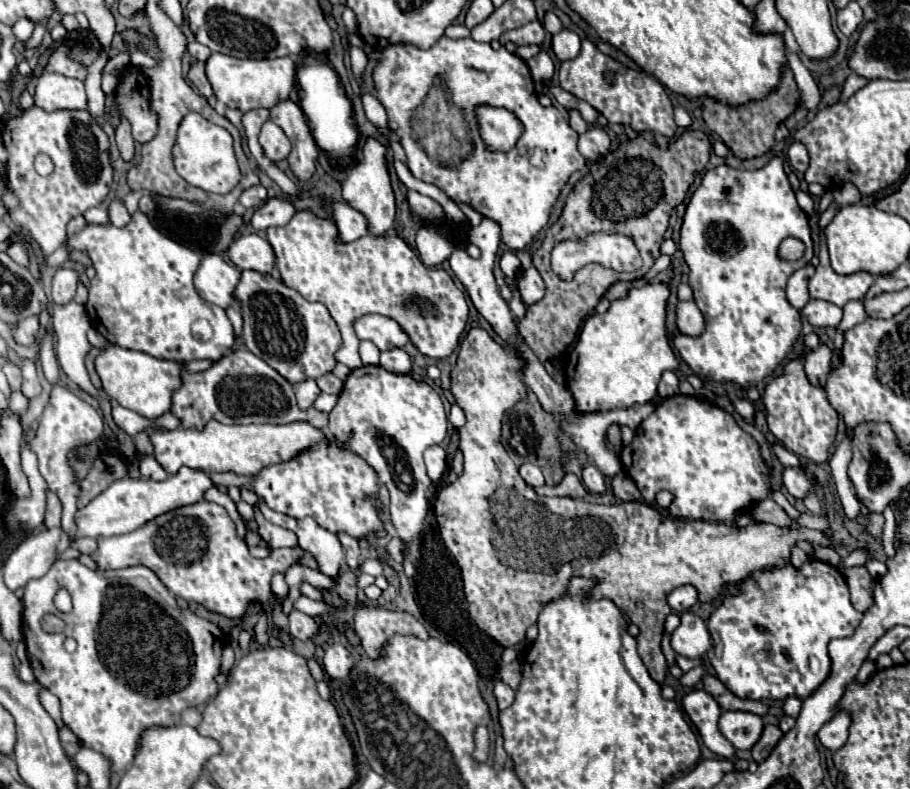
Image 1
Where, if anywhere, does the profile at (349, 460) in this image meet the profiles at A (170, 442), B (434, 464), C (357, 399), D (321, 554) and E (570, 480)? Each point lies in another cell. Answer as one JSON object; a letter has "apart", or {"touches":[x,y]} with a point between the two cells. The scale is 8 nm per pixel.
{"A":{"touches":[269,464]},"B":"apart","C":{"touches":[358,454]},"D":{"touches":[298,519]},"E":"apart"}

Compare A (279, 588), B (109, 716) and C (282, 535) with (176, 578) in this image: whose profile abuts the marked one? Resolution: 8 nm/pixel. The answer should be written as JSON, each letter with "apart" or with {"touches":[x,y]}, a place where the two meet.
{"A":{"touches":[271,578]},"B":{"touches":[141,565]},"C":{"touches":[284,547]}}

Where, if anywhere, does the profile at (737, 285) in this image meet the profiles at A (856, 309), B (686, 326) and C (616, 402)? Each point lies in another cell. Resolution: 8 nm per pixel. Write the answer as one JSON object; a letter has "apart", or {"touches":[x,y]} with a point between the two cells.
{"A":"apart","B":{"touches":[703,322]},"C":{"touches":[675,352]}}

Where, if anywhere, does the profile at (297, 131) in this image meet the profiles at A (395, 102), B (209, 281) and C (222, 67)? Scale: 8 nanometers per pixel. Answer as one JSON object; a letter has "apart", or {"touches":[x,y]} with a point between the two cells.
{"A":"apart","B":"apart","C":{"touches":[280,101]}}

